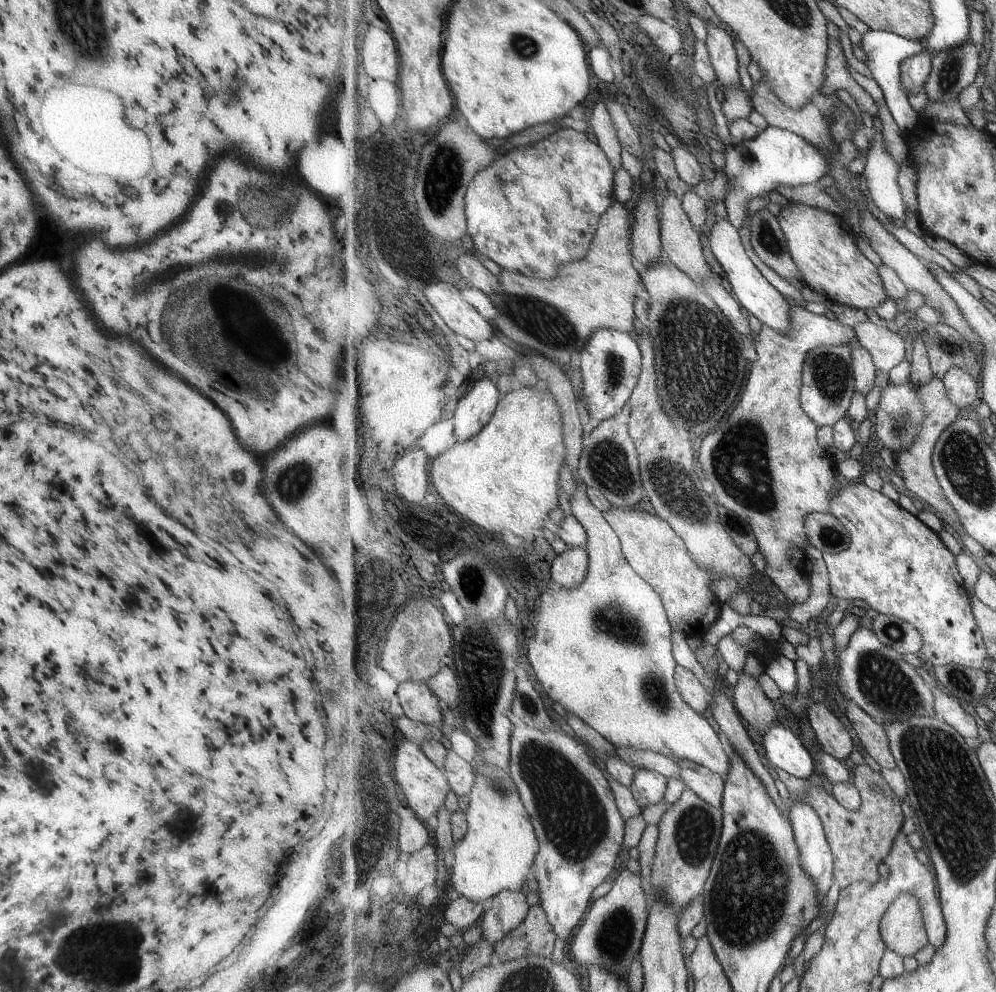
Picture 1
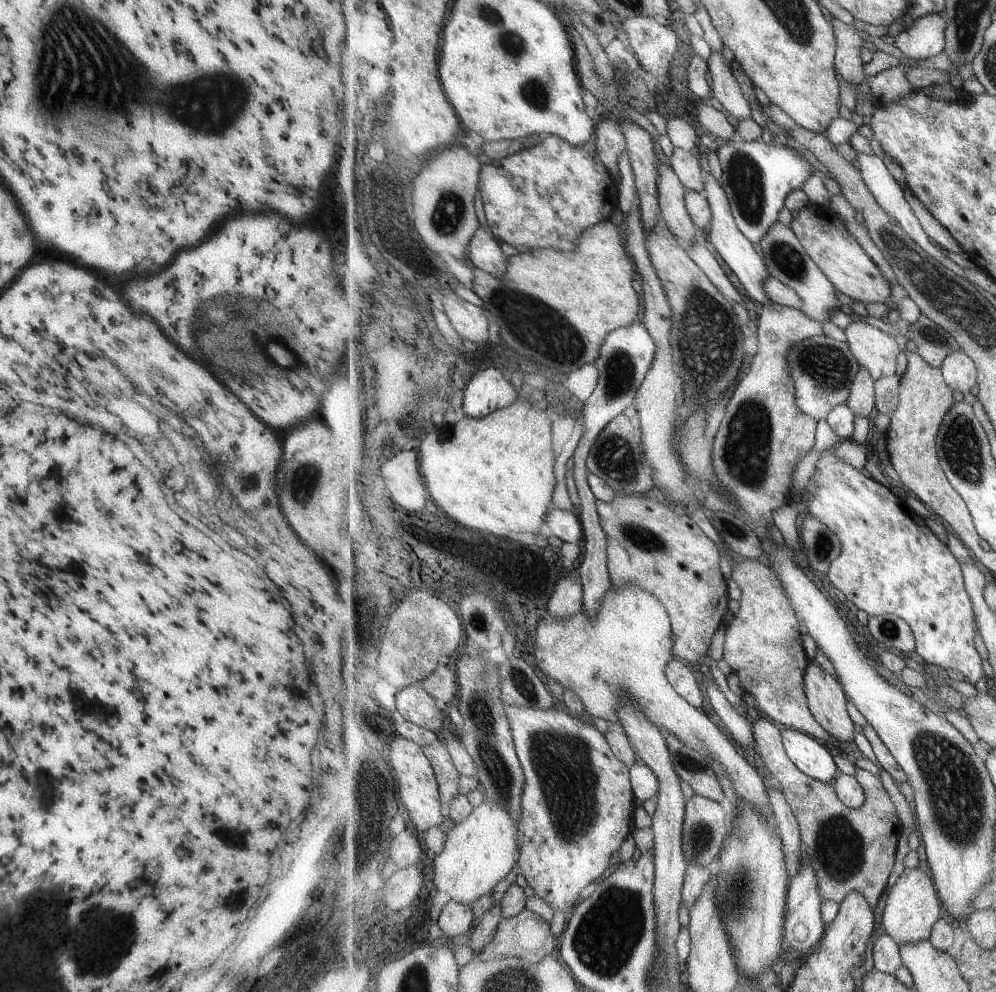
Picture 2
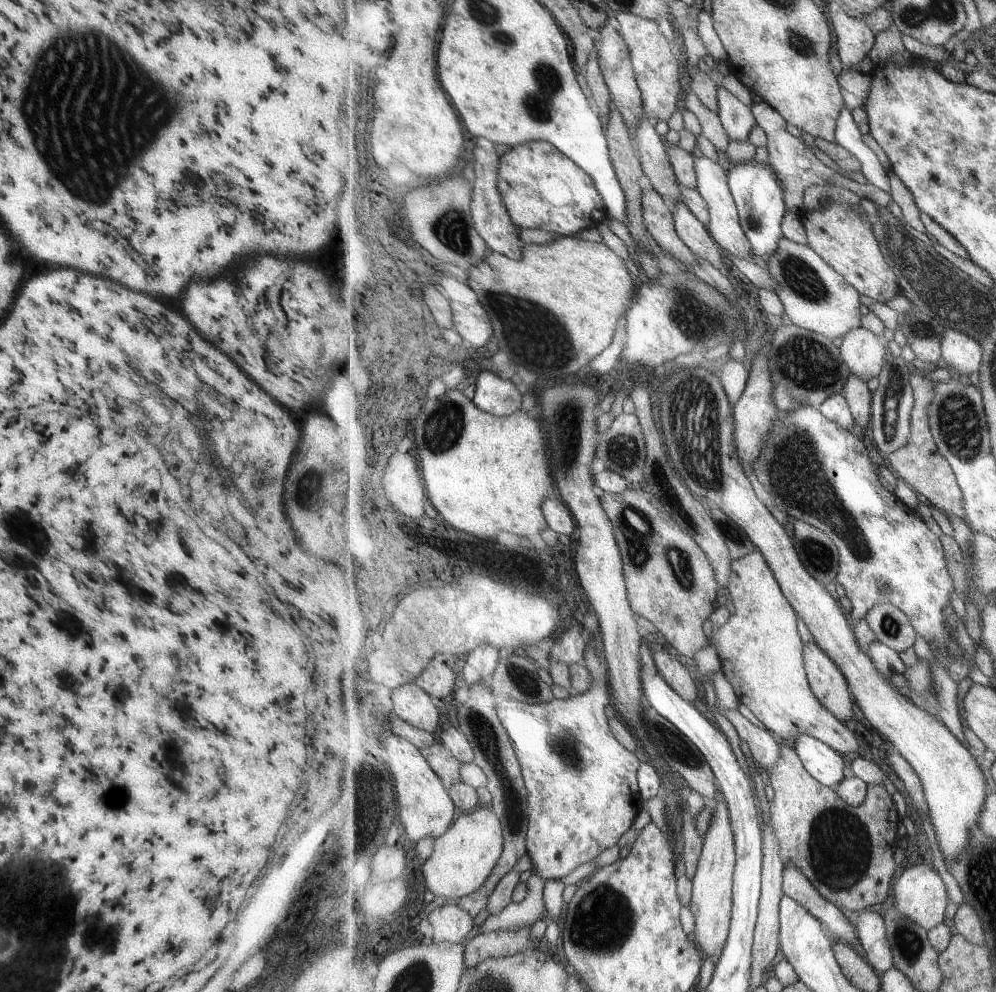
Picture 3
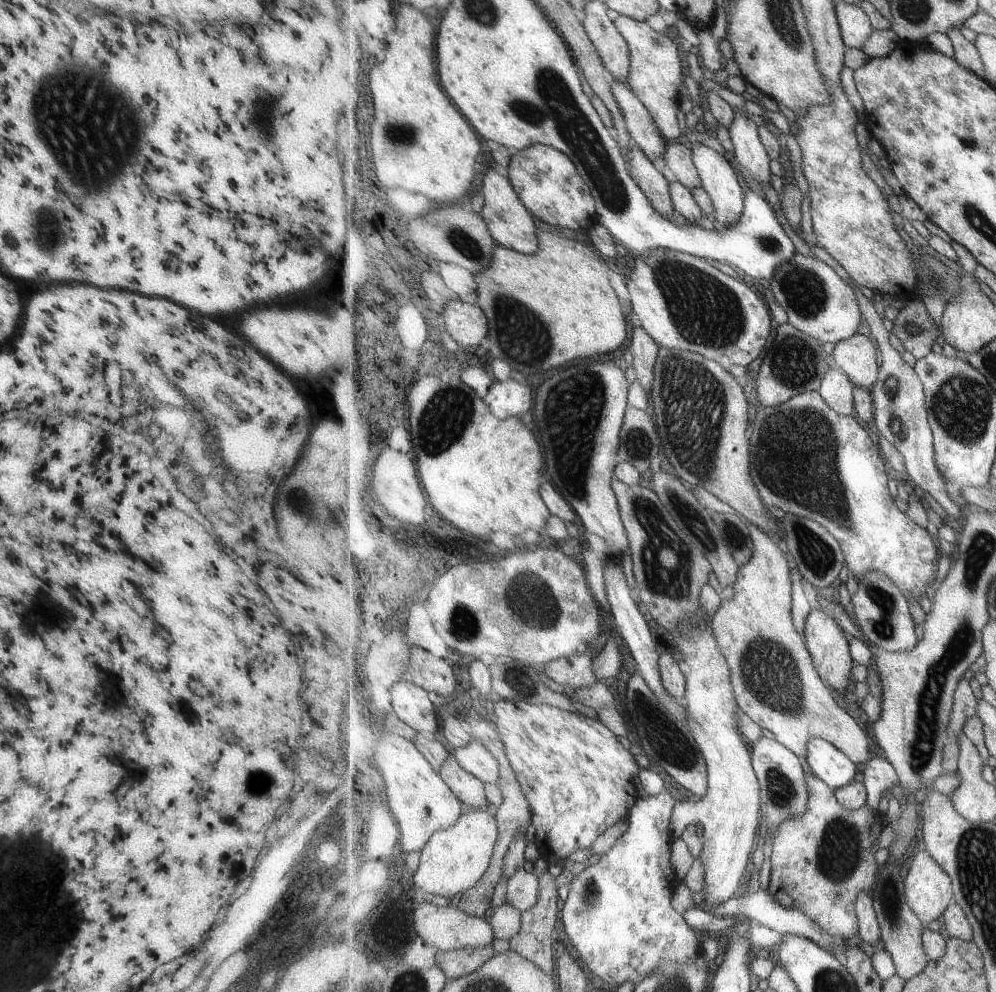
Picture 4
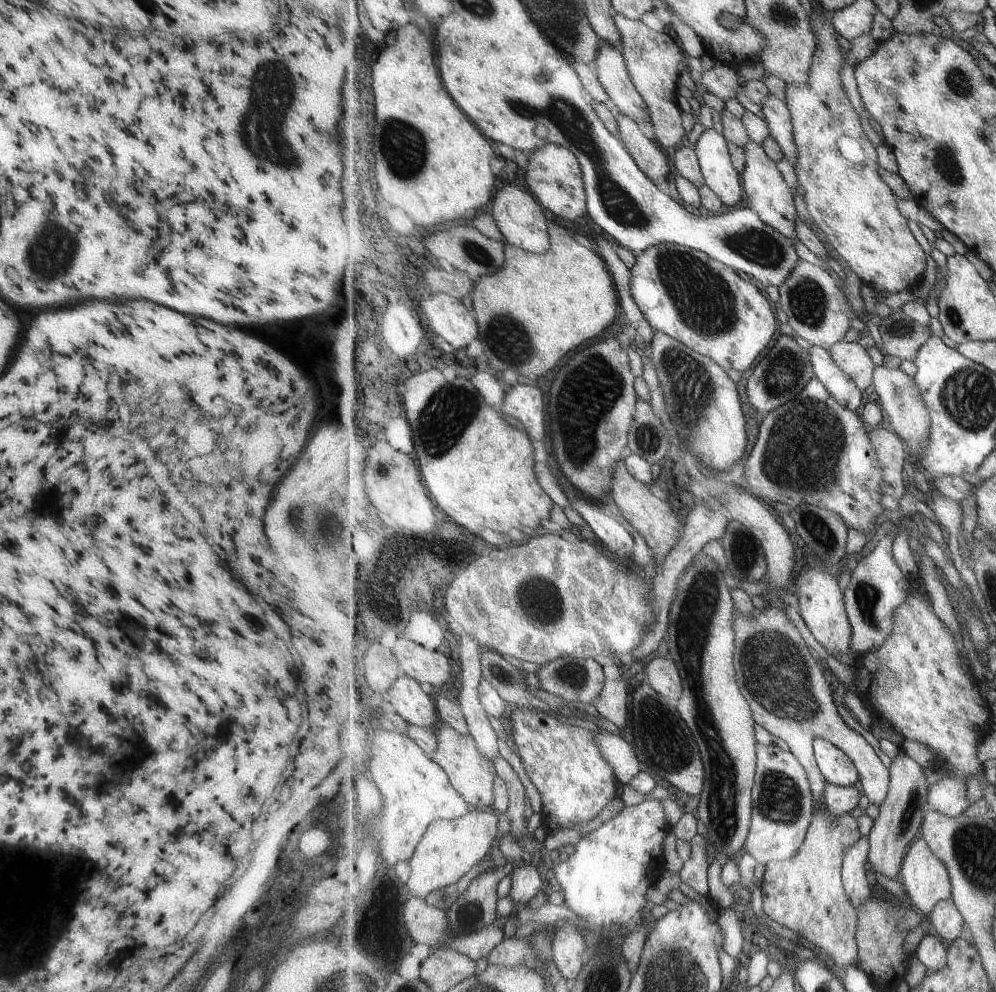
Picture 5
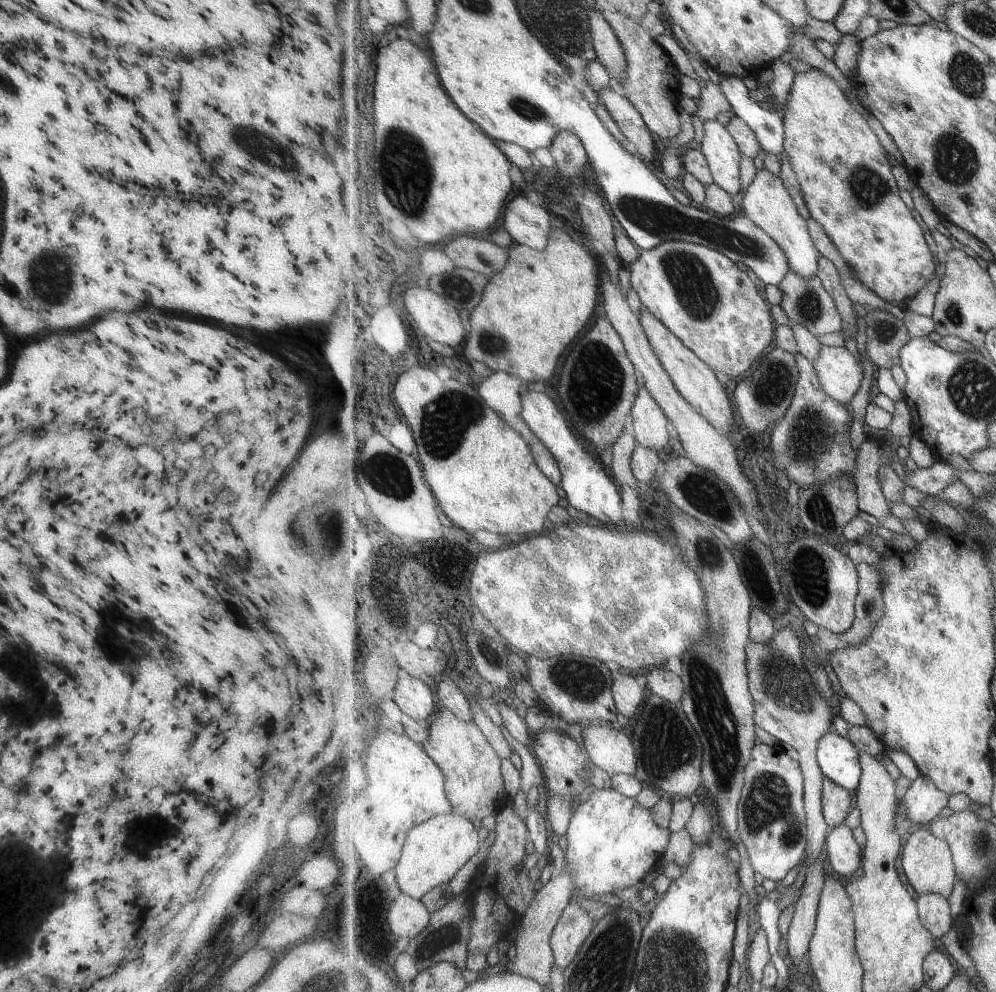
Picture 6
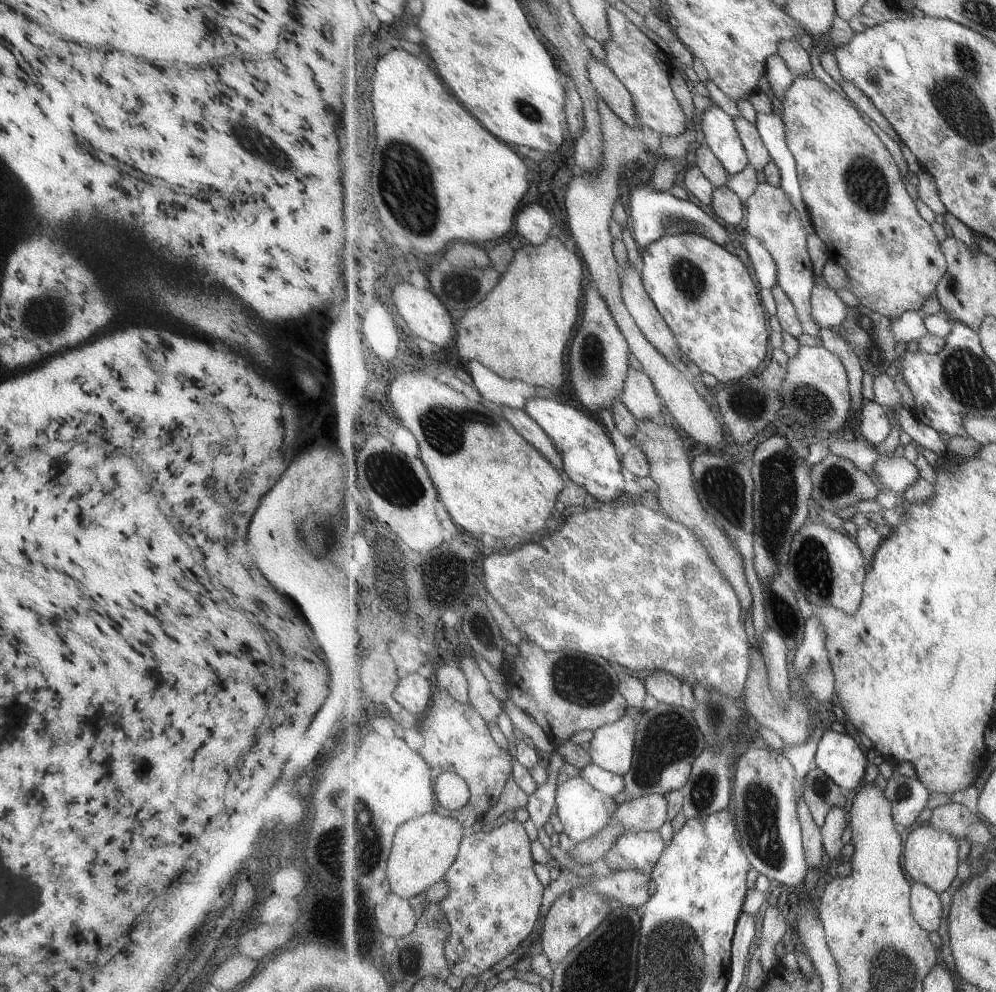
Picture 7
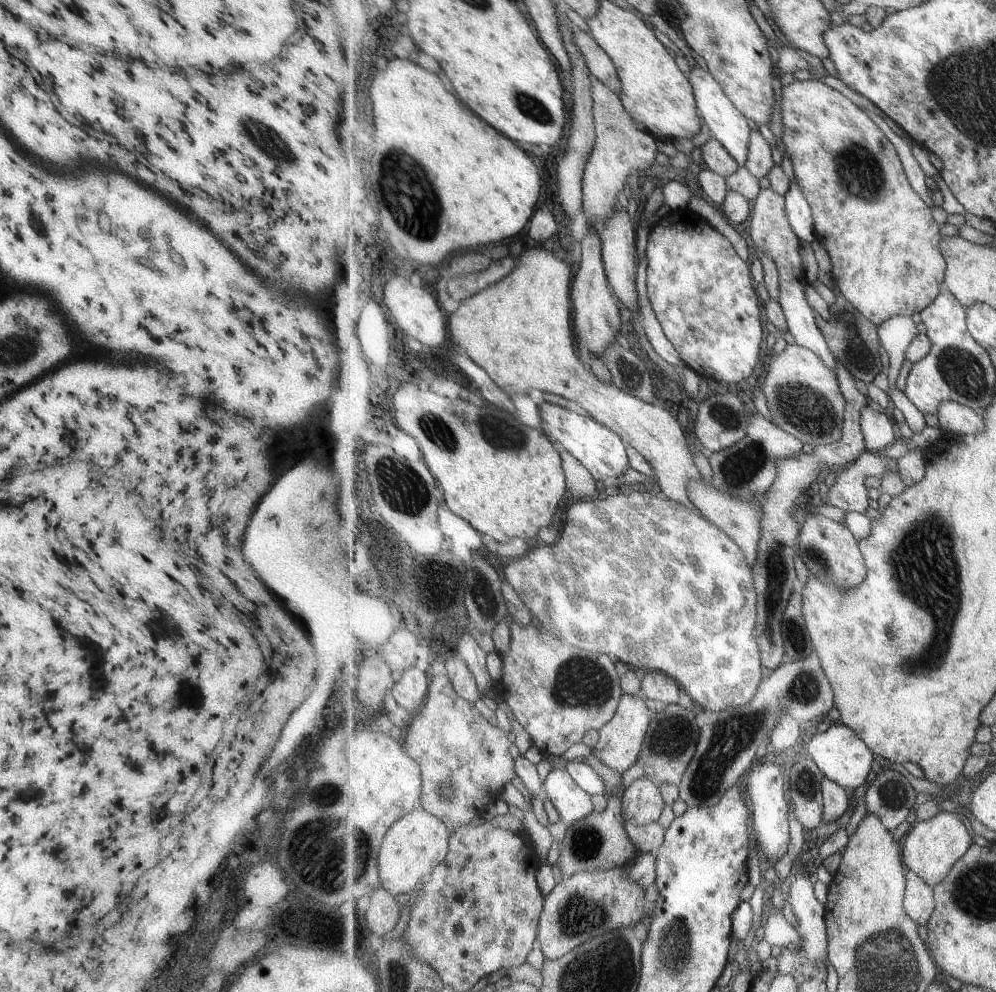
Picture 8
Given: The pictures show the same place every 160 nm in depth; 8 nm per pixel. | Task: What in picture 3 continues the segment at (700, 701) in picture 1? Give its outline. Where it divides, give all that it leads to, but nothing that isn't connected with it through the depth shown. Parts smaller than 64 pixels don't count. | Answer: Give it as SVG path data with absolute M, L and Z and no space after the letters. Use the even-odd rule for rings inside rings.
M654 652L653 658L661 675L671 688L684 700L693 703L697 698L697 684L691 672L675 656L667 652Z

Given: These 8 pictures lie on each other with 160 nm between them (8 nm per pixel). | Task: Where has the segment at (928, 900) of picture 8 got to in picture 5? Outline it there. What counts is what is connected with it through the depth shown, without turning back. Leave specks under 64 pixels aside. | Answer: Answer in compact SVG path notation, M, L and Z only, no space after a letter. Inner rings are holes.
M952 898L939 902L929 918L931 919L931 930L949 943L968 932L964 914Z

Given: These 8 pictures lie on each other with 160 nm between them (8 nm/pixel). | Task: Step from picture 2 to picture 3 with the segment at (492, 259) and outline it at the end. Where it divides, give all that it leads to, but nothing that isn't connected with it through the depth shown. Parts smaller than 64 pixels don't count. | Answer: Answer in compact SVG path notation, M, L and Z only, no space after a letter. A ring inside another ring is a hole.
M479 141L473 149L473 156L475 161L476 178L473 184L473 215L475 225L479 234L481 234L485 241L489 244L490 252L499 252L505 254L512 260L523 258L523 240L519 238L521 228L513 222L509 210L505 208L503 196L499 192L499 170L500 158L495 152L482 141Z

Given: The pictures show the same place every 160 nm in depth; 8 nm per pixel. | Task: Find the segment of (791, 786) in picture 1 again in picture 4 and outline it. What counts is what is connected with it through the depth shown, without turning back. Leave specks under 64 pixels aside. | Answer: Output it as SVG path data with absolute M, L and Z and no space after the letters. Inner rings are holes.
M813 773L807 774L807 784L809 784L810 797L807 812L803 816L786 818L774 836L768 891L785 908L805 912L836 941L856 941L860 935L860 923L855 900L863 890L870 892L870 888L877 884L880 866L877 866L875 854L879 850L879 836L884 829L883 816L869 804L859 810L848 810L845 806L841 806L836 798L835 789Z

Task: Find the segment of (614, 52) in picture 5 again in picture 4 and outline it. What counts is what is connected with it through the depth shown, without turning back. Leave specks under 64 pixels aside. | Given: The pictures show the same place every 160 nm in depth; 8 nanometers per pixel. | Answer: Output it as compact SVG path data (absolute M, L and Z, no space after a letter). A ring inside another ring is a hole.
M613 77L612 87L622 108L627 128L631 133L632 139L636 142L641 151L654 163L665 162L664 154L668 150L669 143L664 134L660 131L655 119L651 116L649 109L641 102L641 99L632 91L625 81L618 81Z

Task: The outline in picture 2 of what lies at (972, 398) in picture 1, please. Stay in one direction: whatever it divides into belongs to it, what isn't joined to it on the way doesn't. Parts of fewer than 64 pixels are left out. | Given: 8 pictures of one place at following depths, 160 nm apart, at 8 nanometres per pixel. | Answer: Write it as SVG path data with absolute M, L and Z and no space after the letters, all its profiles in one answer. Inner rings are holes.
M962 349L952 352L944 360L941 369L947 384L962 394L971 392L971 388L978 384L976 362Z

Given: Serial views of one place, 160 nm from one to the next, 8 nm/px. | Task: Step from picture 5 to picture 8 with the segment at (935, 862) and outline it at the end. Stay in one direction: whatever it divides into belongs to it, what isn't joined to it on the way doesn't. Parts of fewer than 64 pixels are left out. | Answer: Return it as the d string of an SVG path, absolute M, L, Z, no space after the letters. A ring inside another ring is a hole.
M941 812L929 820L917 821L910 828L903 846L904 865L924 879L929 886L935 887L947 878L953 864L964 857L973 844L973 837L959 815Z

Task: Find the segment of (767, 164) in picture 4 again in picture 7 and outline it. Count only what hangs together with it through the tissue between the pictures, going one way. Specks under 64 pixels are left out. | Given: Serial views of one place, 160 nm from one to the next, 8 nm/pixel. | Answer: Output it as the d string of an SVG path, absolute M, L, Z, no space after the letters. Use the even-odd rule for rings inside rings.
M768 182L760 184L757 192L746 201L747 205L747 232L755 236L763 246L769 250L775 259L778 270L778 284L787 292L787 296L795 310L797 318L803 326L803 332L810 336L821 337L821 326L813 318L812 293L815 287L815 272L813 260L809 253L807 230L803 228L801 216L793 202L782 187L771 186Z

